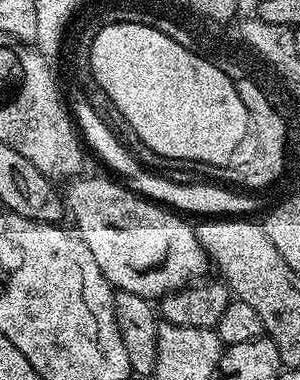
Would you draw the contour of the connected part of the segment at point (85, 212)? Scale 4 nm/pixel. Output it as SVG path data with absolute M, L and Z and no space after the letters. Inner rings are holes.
M78 175L64 185L63 204L68 215L69 212L73 215L72 223L77 235L83 238L83 242L87 242L87 250L91 250L99 270L103 270L114 289L139 294L147 301L157 302L171 292L187 288L194 282L204 281L210 275L209 255L199 242L196 227L192 223L189 225L189 220L184 215L138 195L116 179L85 175Z

